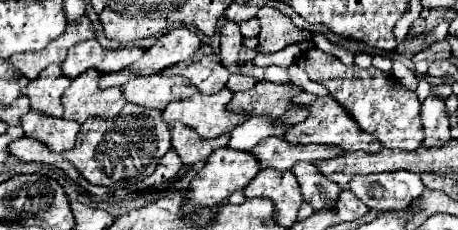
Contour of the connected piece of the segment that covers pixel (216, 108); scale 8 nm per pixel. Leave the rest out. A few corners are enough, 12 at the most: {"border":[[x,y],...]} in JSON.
{"border":[[194,93],[162,111],[202,139],[230,133],[248,119],[226,109],[232,93]]}

